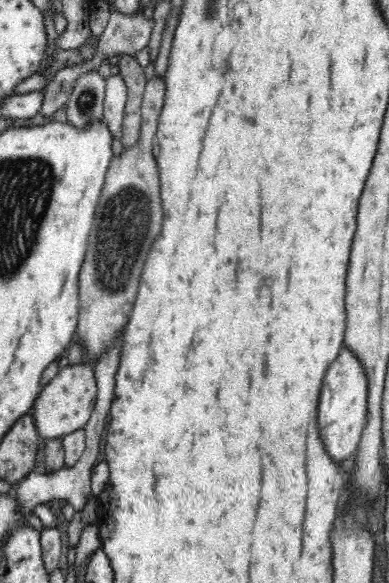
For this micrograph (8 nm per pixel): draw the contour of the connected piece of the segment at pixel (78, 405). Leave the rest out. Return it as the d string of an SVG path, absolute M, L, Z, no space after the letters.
M85 362L68 365L58 375L42 386L30 411L34 426L43 441L62 438L88 423L96 401L96 380L94 370Z

